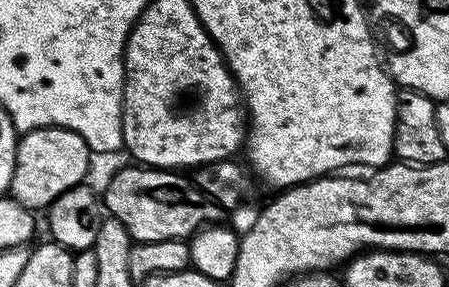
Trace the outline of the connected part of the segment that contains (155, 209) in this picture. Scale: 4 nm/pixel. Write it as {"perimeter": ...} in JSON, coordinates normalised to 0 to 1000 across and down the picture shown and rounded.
{"perimeter":[[[294,578],[278,585],[243,641],[234,683],[229,669],[229,711],[243,725],[254,756],[287,805],[287,833],[296,843],[325,850],[327,843],[363,843],[365,836],[410,836],[439,819],[450,794],[474,787],[497,753],[497,728],[448,655],[441,655],[419,610],[394,592],[343,592],[330,578]]]}

